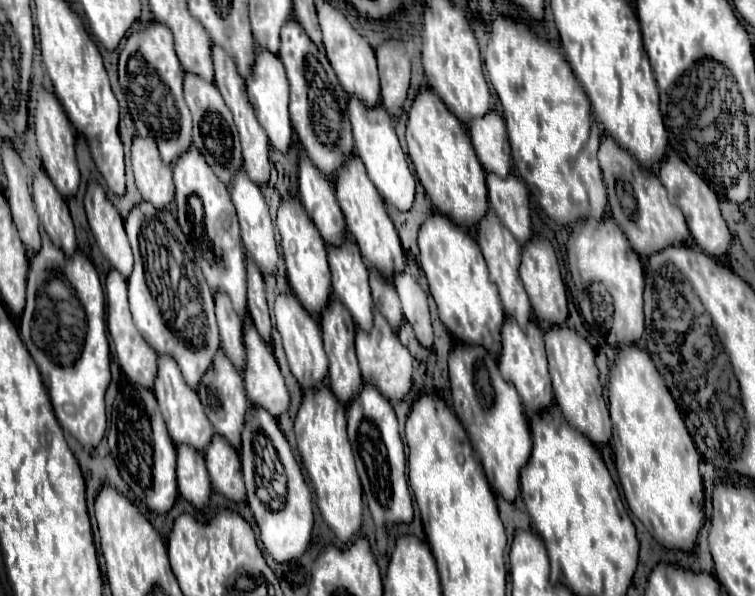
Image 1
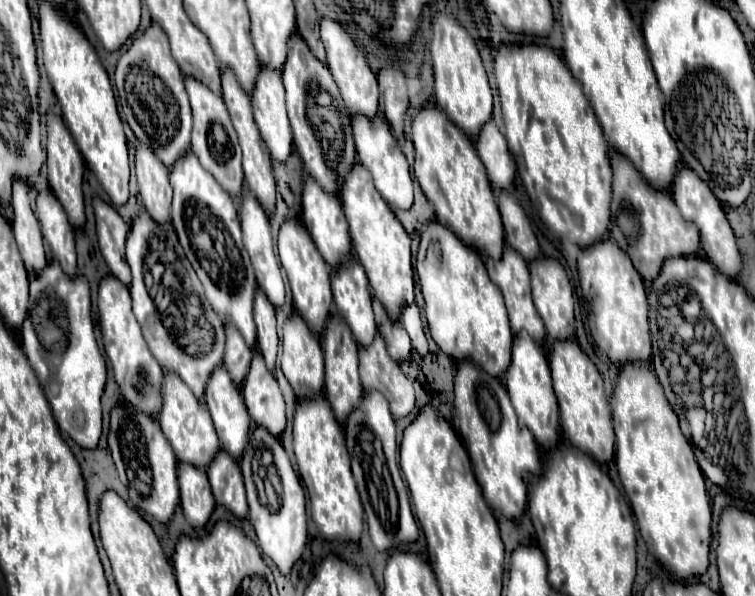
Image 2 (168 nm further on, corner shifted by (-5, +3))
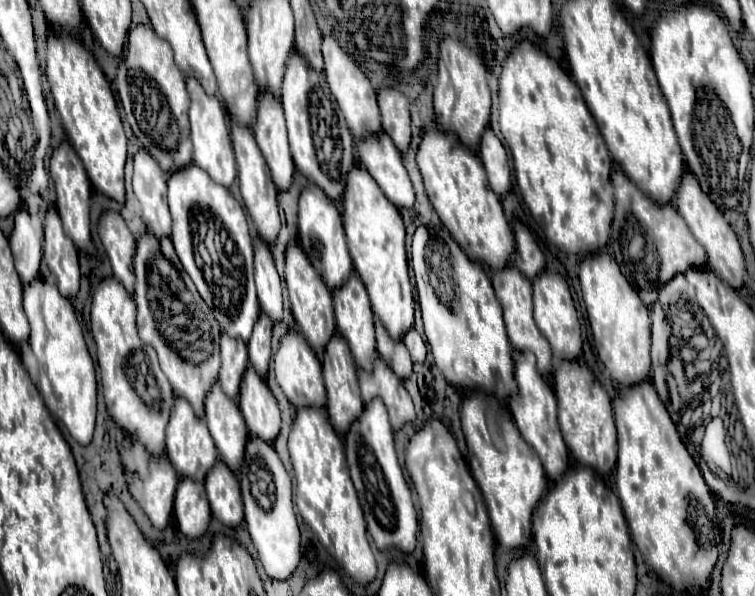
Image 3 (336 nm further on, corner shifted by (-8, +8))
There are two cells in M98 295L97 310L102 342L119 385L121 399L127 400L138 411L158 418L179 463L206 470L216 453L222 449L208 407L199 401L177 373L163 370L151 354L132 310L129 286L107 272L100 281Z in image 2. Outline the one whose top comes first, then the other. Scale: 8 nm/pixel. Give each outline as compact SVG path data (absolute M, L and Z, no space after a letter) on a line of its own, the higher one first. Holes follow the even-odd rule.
M107 272L100 281L98 289L97 310L102 342L112 365L116 383L119 385L121 399L127 400L135 409L158 418L162 406L162 381L164 370L151 354L143 338L143 332L132 310L132 298L128 285Z
M164 370L160 394L162 394L162 406L158 416L159 425L173 448L178 462L206 470L216 453L222 449L208 407L199 401L177 373L169 370Z

